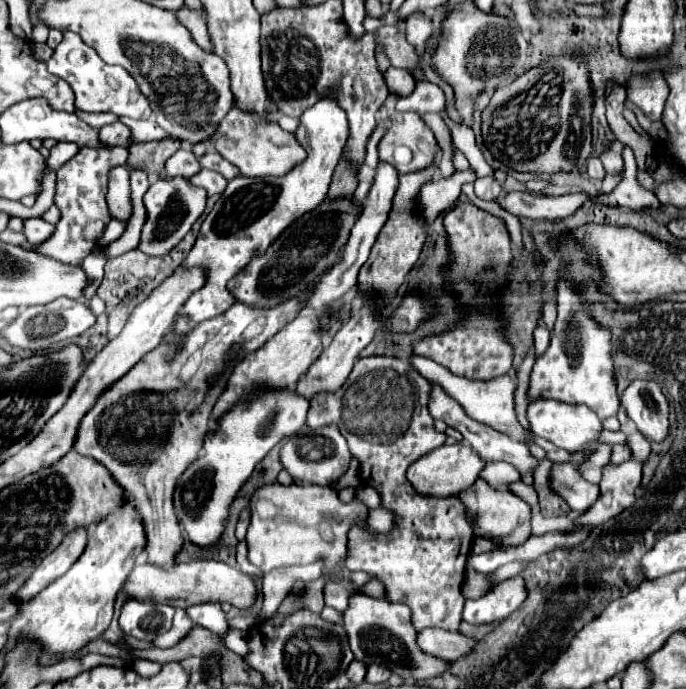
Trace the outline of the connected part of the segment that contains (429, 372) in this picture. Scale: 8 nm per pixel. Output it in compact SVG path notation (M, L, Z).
M412 356L412 366L418 368L418 372L430 380L430 382L438 382L444 392L448 396L452 396L462 408L464 412L472 418L472 420L478 420L486 426L492 426L494 430L500 430L504 432L506 436L526 444L526 446L532 446L534 440L530 436L528 430L522 428L522 424L518 422L516 418L516 410L514 410L514 378L510 374L504 374L504 376L498 376L494 380L486 380L486 382L478 382L478 380L468 380L468 378L460 378L460 376L452 376L446 368L442 368L440 364L428 360L428 358L422 358L422 356Z

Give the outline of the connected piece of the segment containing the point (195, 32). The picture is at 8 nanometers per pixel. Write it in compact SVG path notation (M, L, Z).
M182 8L176 12L178 20L190 30L194 42L204 48L204 50L212 50L210 48L210 42L208 42L208 30L206 30L206 18L204 18L204 12L194 12L194 10L188 10L188 8Z

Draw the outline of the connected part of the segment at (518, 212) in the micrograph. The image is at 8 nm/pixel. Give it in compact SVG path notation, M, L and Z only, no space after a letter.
M510 192L500 198L500 206L514 216L530 220L558 222L574 216L586 202L584 192L564 196L542 196L532 192Z

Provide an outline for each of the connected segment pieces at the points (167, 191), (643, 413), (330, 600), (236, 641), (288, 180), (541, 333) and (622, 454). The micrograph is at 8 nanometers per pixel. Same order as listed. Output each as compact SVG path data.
M182 176L158 178L144 194L144 206L148 210L148 220L144 224L138 248L150 256L164 256L186 236L186 232L204 212L206 192L202 192L202 188L194 188L194 184L190 184L190 180Z
M634 380L620 402L646 440L660 444L668 438L670 404L654 380Z
M344 580L344 582L328 582L324 586L324 600L326 600L326 606L332 606L340 612L346 610L348 606L348 598L352 594L352 584L350 580Z
M230 628L230 630L226 632L226 636L224 636L224 644L226 644L232 652L236 652L236 654L240 654L240 656L246 656L246 634L244 634L244 632L240 632L240 630L236 630L236 628Z
M328 98L316 102L300 116L296 138L308 152L308 158L300 166L292 168L280 178L236 176L228 182L222 198L216 200L210 208L190 254L180 264L182 268L202 268L202 272L206 274L206 284L198 288L198 292L194 292L190 300L186 300L178 316L186 316L192 322L202 322L226 312L226 308L236 302L234 294L226 288L228 280L242 272L254 256L262 256L262 252L266 252L266 248L288 228L288 224L294 224L294 220L318 208L318 204L324 200L332 172L348 138L348 122L344 110Z
M544 322L536 328L536 332L534 332L534 340L536 340L534 356L538 358L538 356L548 348L548 344L550 344L550 332L548 332L548 328L546 328L546 324L544 324Z
M614 446L612 454L610 454L610 462L608 464L622 464L624 460L628 460L632 454L626 446Z

